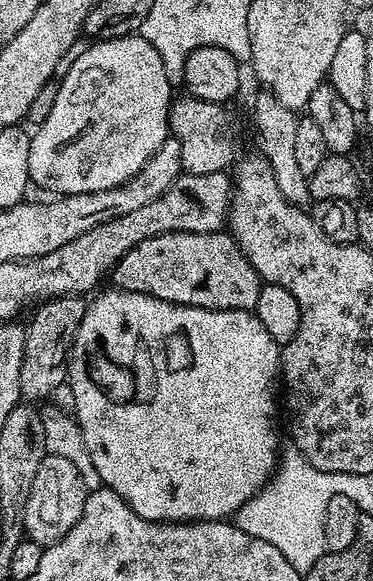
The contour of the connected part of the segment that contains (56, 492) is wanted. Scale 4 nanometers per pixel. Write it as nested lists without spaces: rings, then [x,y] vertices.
[[[48,454],[34,477],[23,515],[25,536],[40,546],[57,543],[78,521],[85,508],[88,488],[78,469],[66,457]]]

